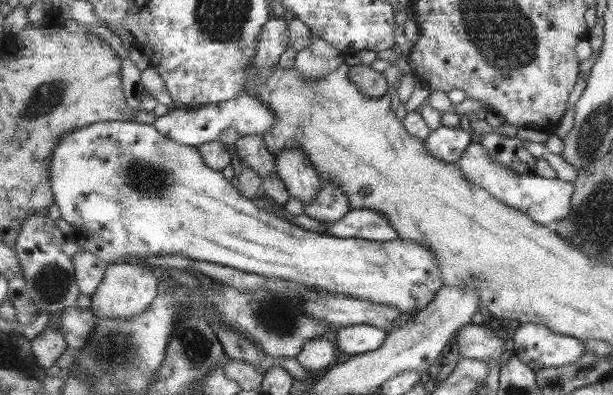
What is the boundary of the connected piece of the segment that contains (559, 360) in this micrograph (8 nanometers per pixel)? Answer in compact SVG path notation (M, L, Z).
M522 323L512 333L512 355L533 370L562 367L575 362L586 351L582 341L554 331L544 325Z

